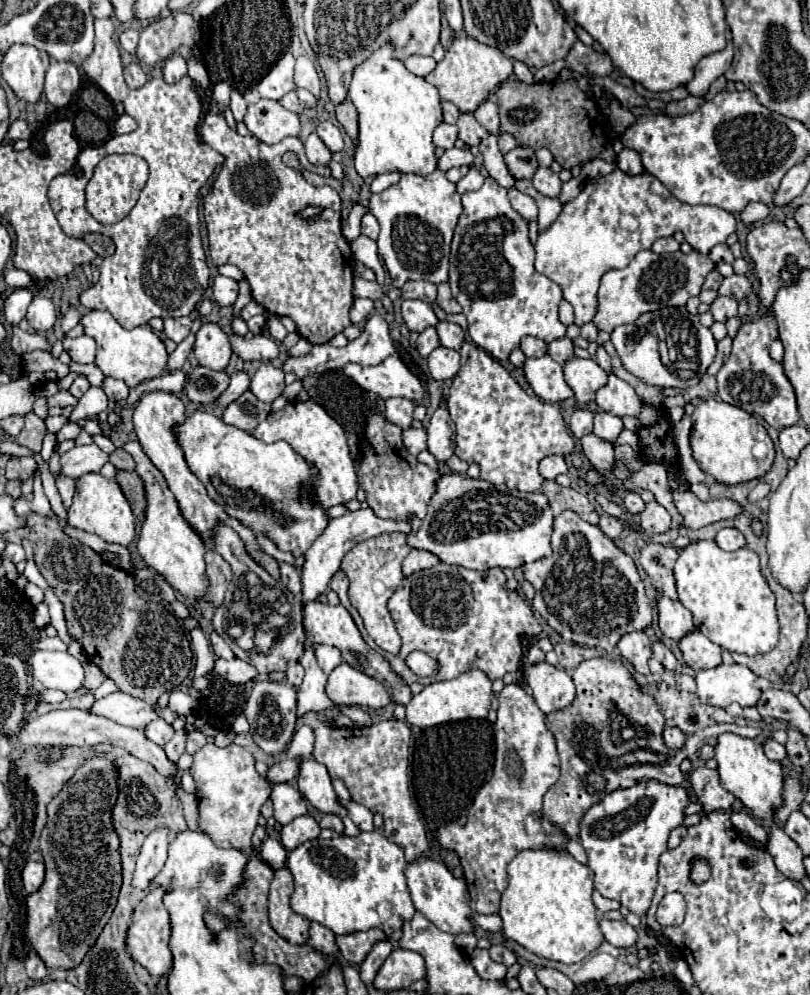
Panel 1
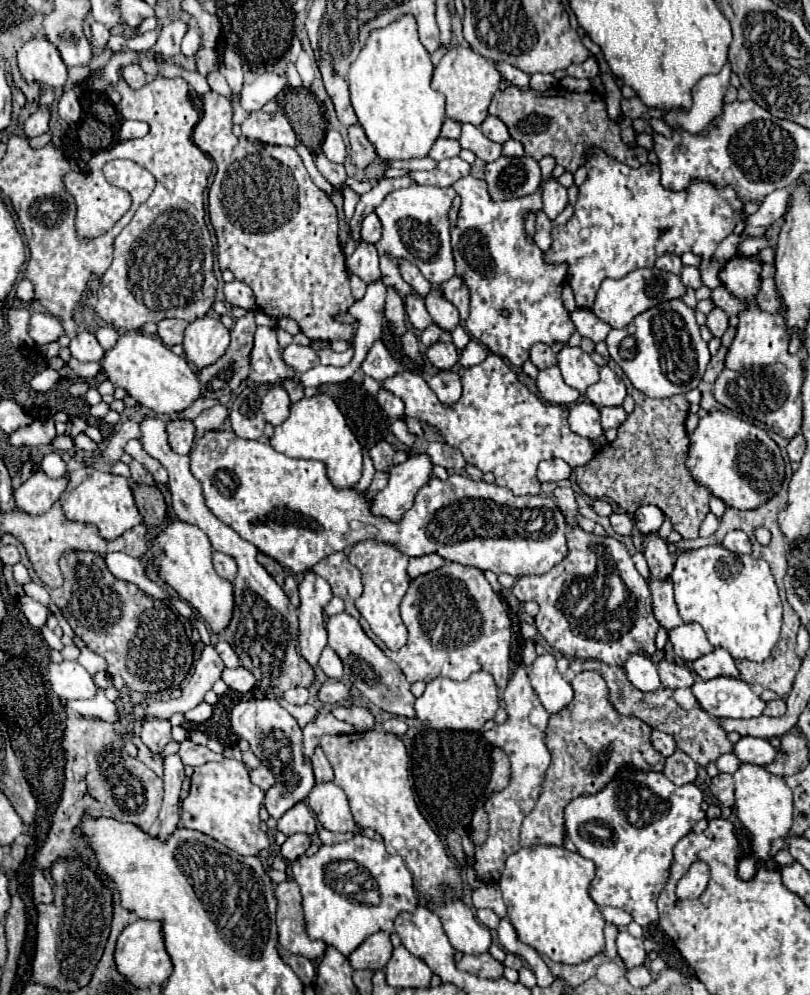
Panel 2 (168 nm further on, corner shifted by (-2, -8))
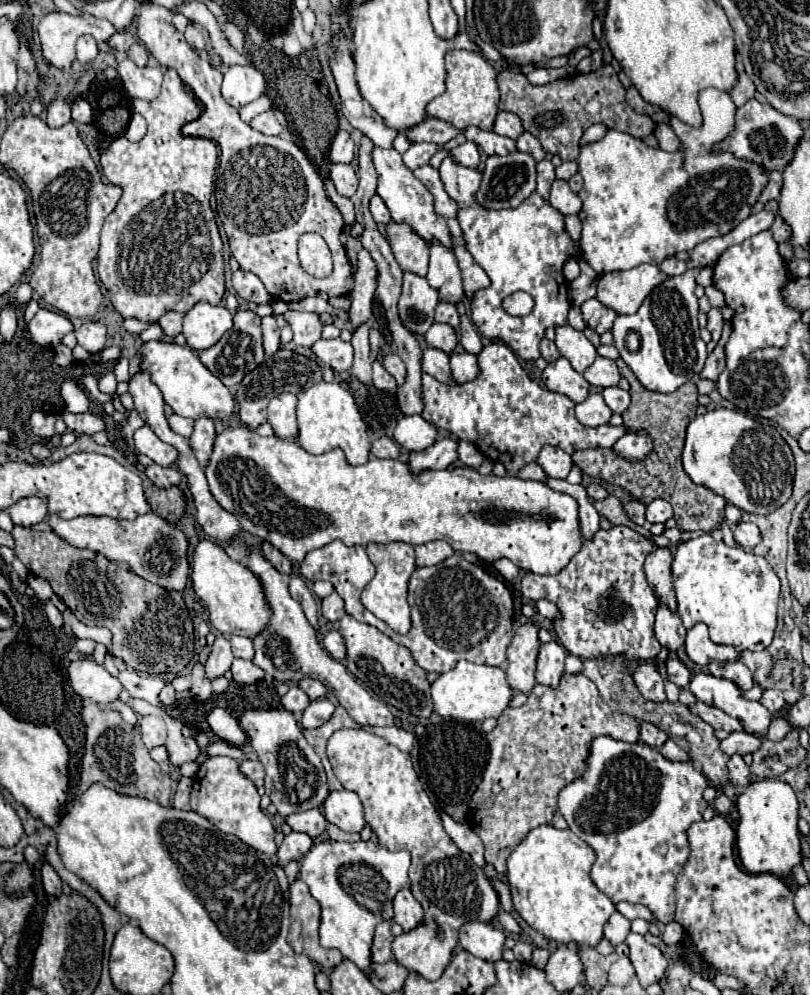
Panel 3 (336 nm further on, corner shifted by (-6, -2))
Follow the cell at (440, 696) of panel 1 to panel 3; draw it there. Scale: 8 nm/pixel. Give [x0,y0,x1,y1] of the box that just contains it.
[432,661,514,721]

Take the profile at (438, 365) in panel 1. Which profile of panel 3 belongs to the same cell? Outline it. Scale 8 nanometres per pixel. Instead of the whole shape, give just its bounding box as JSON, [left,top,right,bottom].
[426,323,458,353]

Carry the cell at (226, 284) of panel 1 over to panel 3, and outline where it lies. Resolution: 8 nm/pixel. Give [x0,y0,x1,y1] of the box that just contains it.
[232,271,270,303]

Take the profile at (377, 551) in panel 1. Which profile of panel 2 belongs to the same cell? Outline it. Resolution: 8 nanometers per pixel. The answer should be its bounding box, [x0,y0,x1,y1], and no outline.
[348,539,410,651]

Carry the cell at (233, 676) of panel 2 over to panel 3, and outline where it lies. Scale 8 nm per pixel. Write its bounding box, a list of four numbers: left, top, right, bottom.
[232,659,264,683]

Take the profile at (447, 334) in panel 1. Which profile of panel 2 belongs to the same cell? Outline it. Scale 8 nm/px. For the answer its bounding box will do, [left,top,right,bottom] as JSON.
[426,289,460,333]

